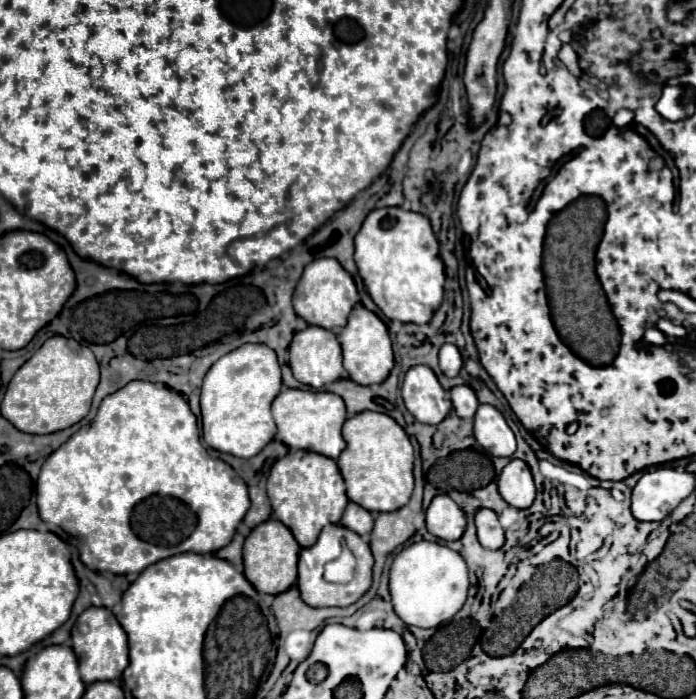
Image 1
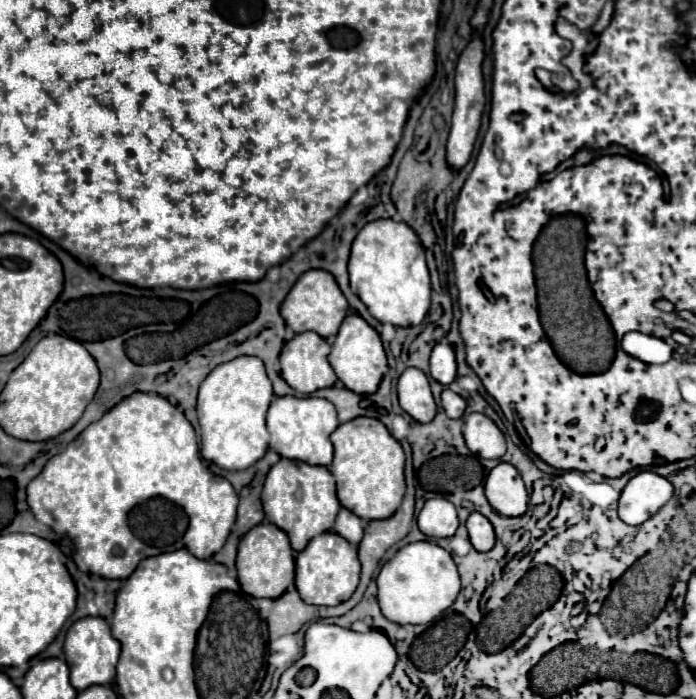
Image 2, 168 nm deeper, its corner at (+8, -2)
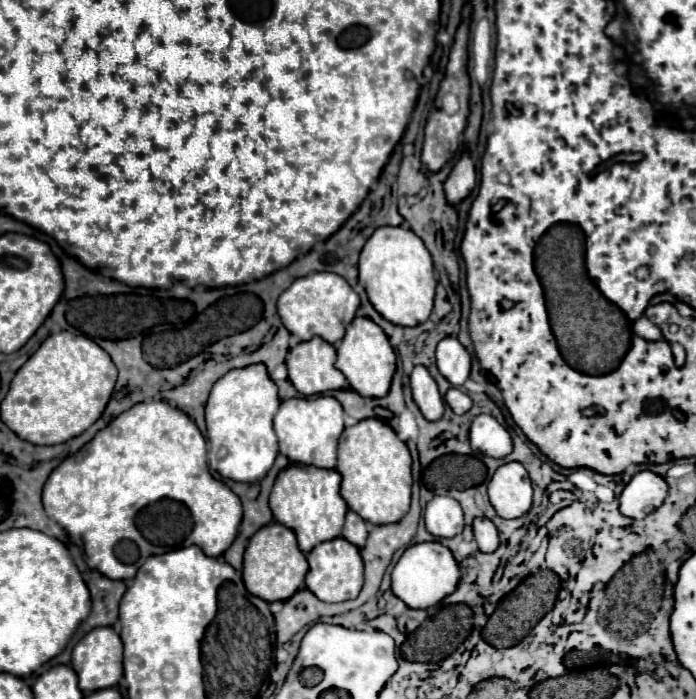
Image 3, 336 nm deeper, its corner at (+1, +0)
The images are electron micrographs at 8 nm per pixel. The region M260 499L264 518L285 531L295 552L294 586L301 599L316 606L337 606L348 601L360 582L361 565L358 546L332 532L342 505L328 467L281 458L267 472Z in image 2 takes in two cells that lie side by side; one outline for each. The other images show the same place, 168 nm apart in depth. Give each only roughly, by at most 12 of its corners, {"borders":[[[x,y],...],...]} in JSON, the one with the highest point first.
{"borders":[[[285,458],[267,472],[264,518],[295,553],[342,508],[328,467]],[[321,533],[295,553],[305,603],[337,606],[360,582],[358,546]]]}

